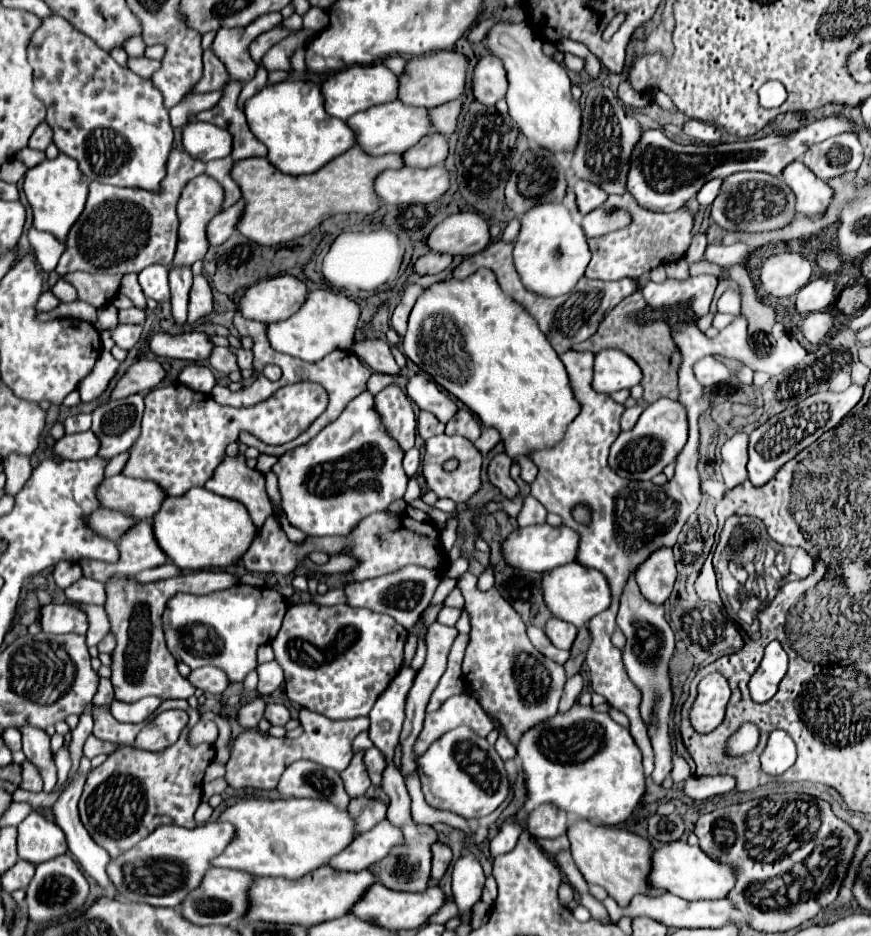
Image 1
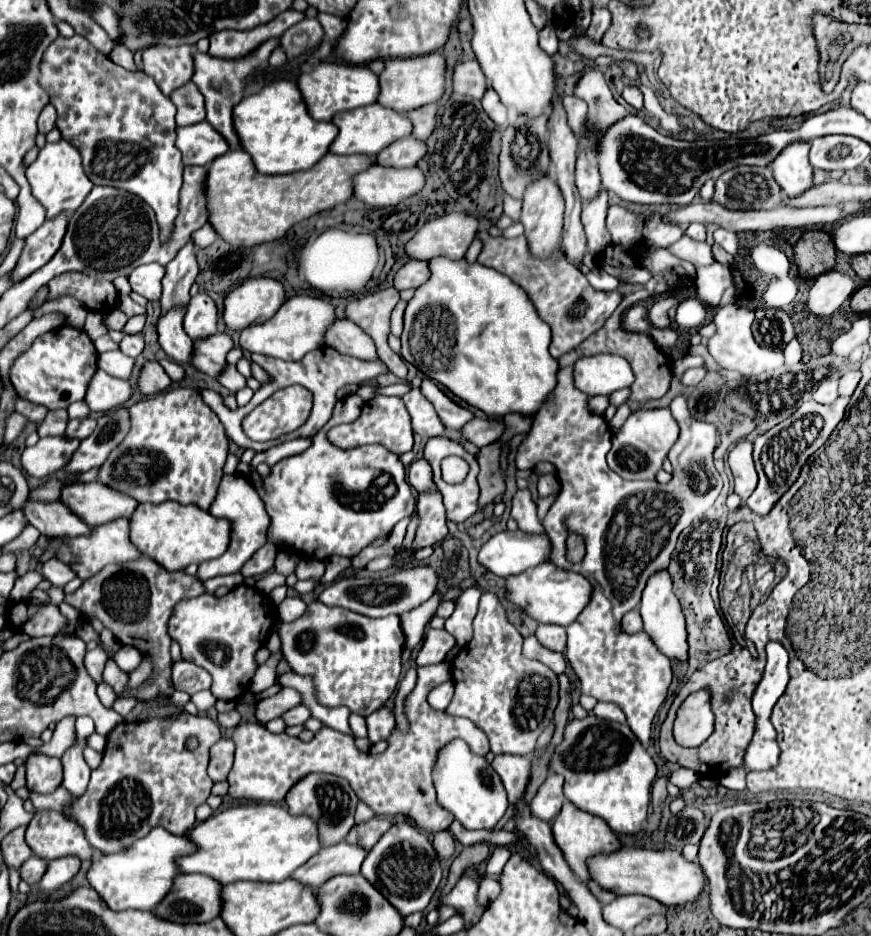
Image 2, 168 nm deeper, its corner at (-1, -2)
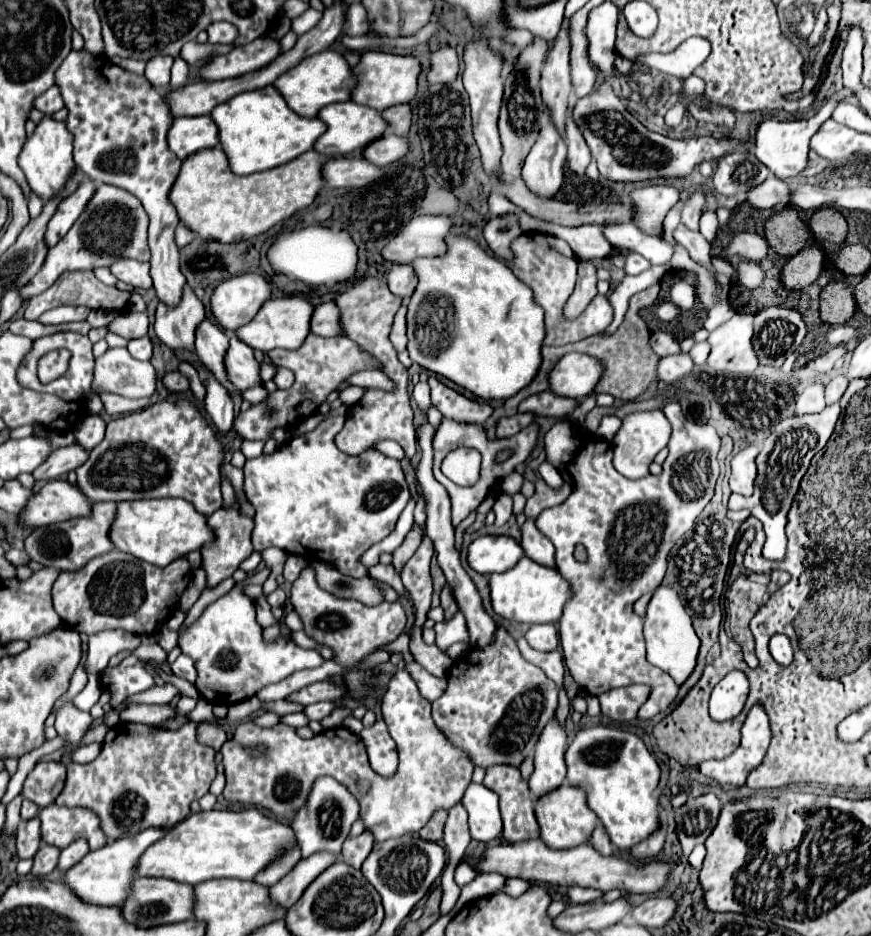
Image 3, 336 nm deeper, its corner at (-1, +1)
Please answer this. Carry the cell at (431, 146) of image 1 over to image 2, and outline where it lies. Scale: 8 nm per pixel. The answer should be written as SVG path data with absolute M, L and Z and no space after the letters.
M407 136L403 140L395 140L395 144L389 144L383 152L379 152L377 164L391 168L409 168L415 166L425 156L425 152L427 148L421 140Z

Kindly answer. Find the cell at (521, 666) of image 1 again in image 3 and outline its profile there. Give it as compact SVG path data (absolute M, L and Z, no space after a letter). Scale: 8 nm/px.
M497 627L495 631L495 645L487 645L487 649L471 649L463 657L459 657L449 673L447 673L449 687L447 691L433 701L433 719L437 727L461 749L469 751L475 765L489 767L507 763L519 767L523 759L533 751L537 745L539 733L555 717L557 709L557 685L535 665L523 659L517 649L515 639L509 635L505 627Z

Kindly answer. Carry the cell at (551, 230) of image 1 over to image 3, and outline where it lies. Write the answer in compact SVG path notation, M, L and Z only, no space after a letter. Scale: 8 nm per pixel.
M545 121L539 139L533 145L531 153L523 165L523 181L531 193L543 199L553 199L563 183L563 165L565 165L567 145L557 129Z

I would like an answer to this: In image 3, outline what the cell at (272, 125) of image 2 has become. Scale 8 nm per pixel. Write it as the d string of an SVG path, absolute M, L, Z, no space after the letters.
M273 85L235 95L231 101L217 105L211 111L211 117L219 127L219 143L229 159L231 171L239 175L251 175L285 165L311 151L319 135L327 131L327 125L321 119L301 117L291 111L285 97L279 95Z

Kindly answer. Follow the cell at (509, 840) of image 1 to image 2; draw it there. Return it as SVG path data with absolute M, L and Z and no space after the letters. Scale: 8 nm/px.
M495 848L495 852L491 854L491 858L489 858L489 862L487 862L485 874L501 874L505 862L509 860L509 856L511 856L511 854L509 854L507 848Z

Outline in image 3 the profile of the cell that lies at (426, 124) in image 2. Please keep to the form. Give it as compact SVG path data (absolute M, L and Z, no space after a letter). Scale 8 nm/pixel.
M395 105L395 107L385 109L381 115L389 123L391 133L395 133L399 137L409 135L409 129L413 125L413 109L411 109L411 105Z

